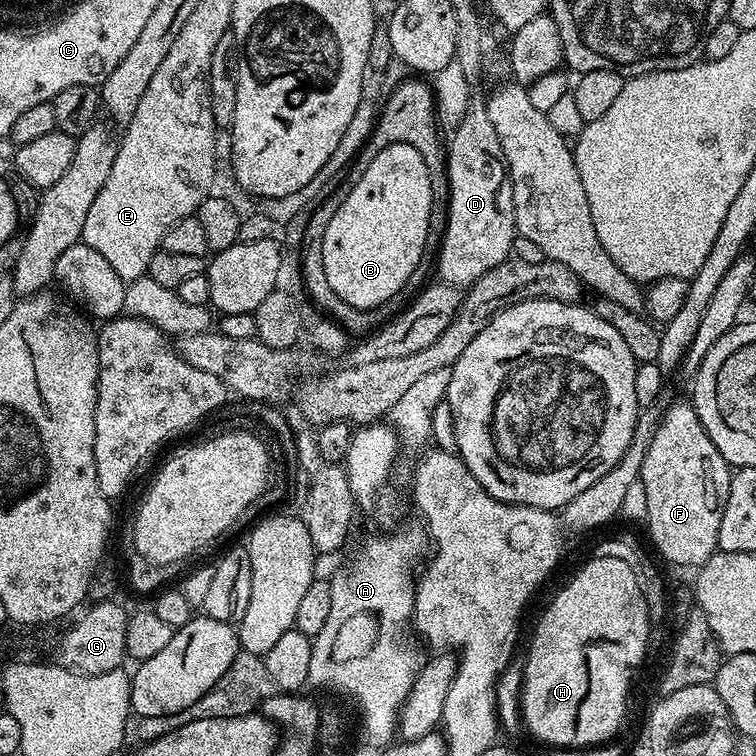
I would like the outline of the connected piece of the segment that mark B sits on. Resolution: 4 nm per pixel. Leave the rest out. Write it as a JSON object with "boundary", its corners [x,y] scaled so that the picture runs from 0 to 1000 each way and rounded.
{"boundary":[[[521,190],[511,193],[484,220],[484,225],[466,243],[452,272],[442,278],[437,299],[431,299],[423,313],[423,345],[437,373],[437,384],[470,407],[497,407],[505,399],[530,390],[534,374],[550,360],[556,343],[561,339],[561,327],[569,323],[566,300],[569,299],[570,238],[563,214],[548,193]]]}

